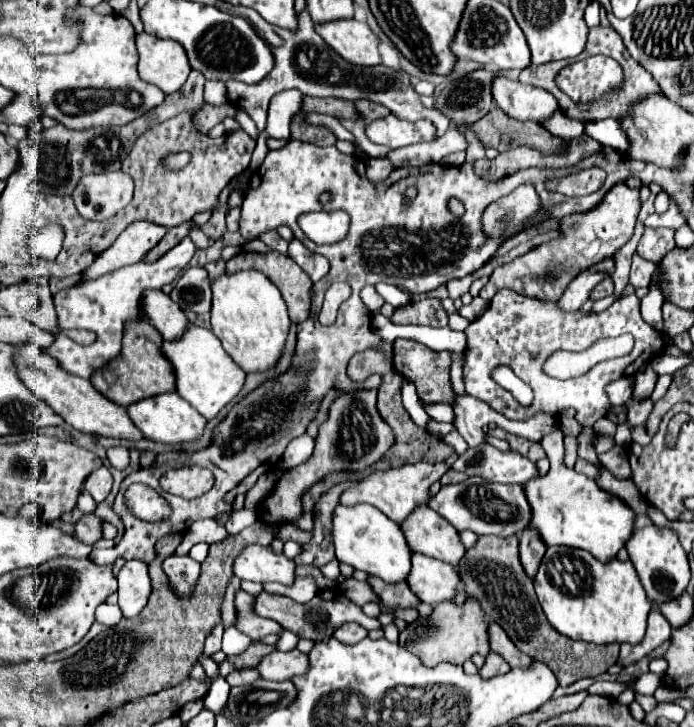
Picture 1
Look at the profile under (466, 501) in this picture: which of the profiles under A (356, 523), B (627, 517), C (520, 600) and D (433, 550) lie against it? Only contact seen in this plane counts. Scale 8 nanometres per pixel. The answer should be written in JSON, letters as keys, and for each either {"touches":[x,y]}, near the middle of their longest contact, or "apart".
{"A":"apart","B":{"touches":[528,505]},"C":{"touches":[499,535]},"D":{"touches":[443,517]}}

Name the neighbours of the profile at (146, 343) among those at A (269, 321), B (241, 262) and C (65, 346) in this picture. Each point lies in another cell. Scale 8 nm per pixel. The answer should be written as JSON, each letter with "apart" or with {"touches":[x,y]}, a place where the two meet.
{"A":"apart","B":"apart","C":{"touches":[120,345]}}

